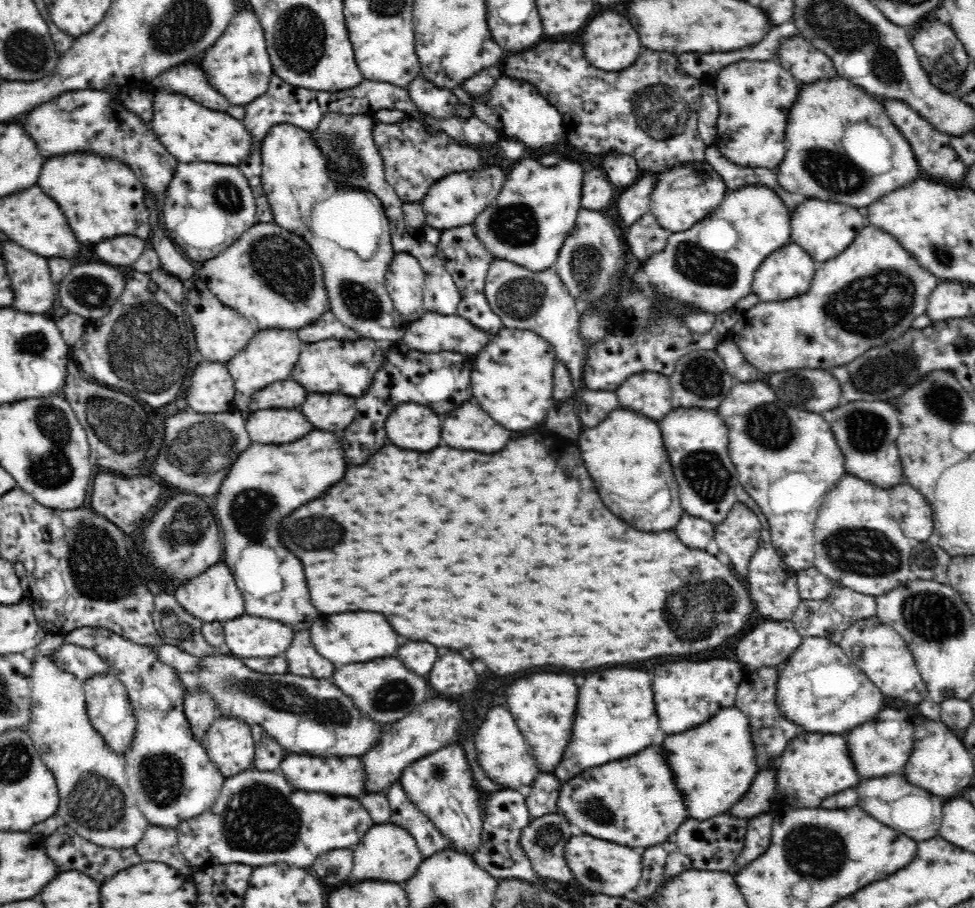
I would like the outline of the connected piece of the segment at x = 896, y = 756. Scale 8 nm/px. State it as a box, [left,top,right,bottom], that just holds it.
[848,708,912,778]

